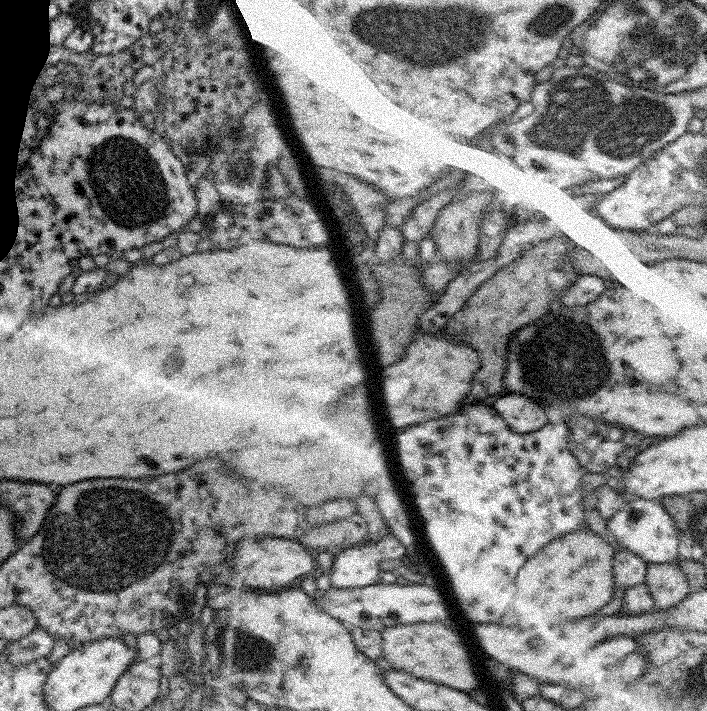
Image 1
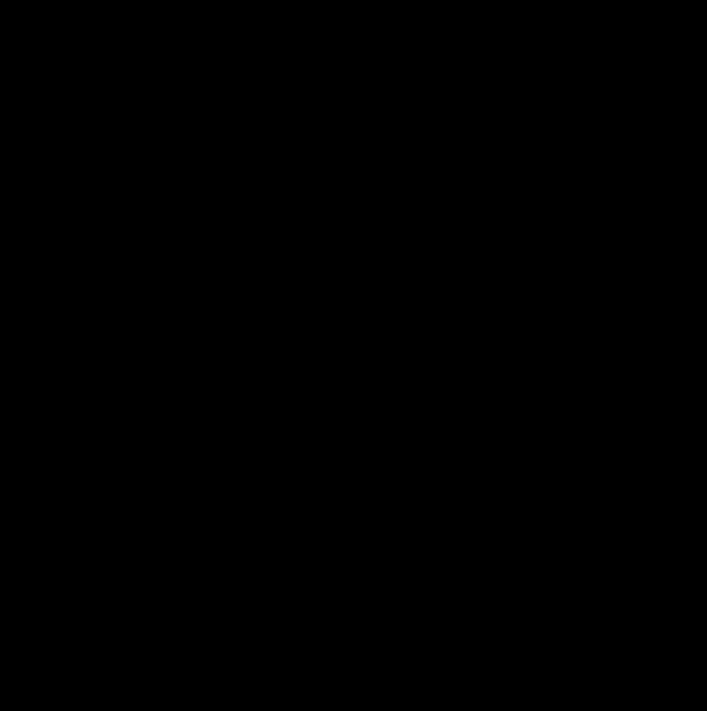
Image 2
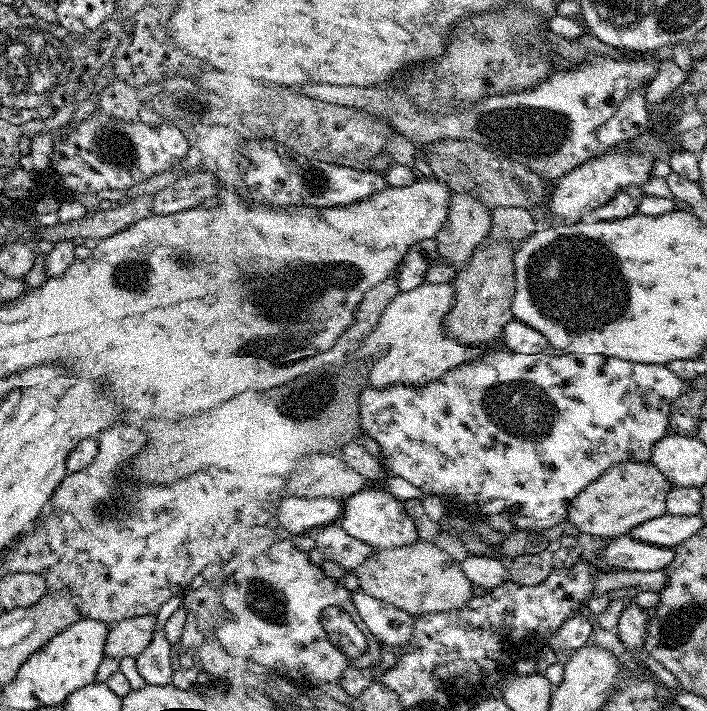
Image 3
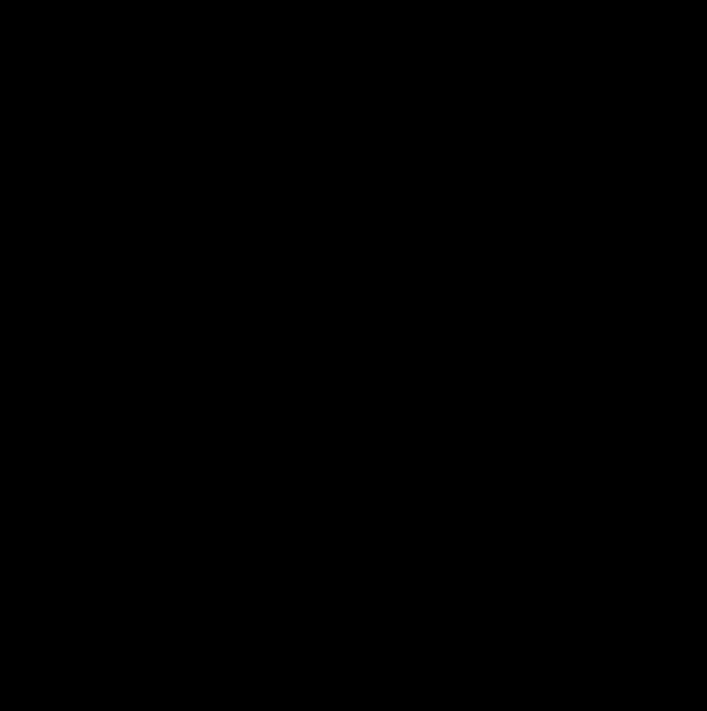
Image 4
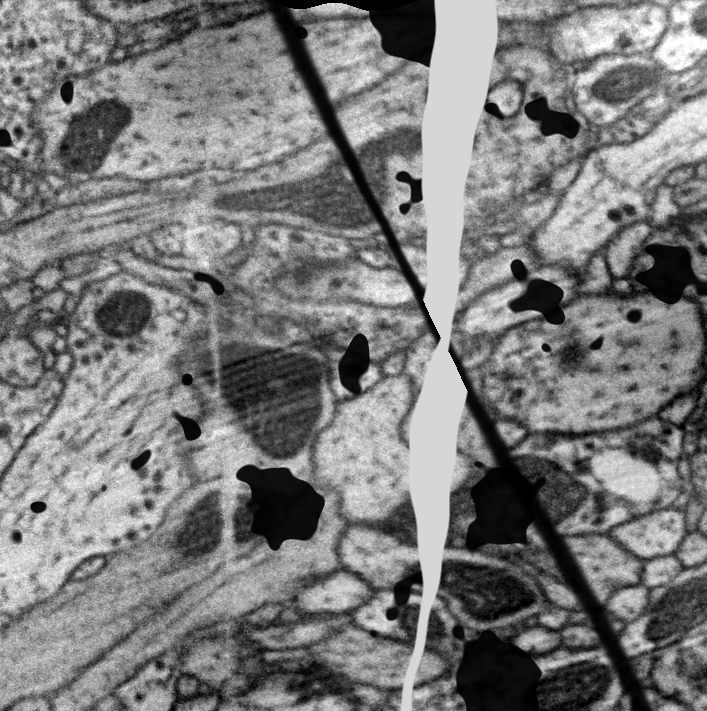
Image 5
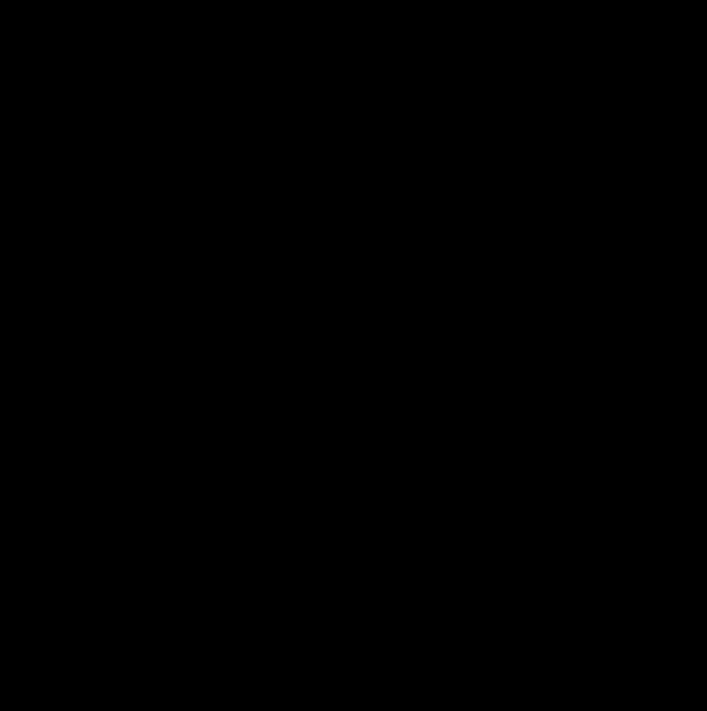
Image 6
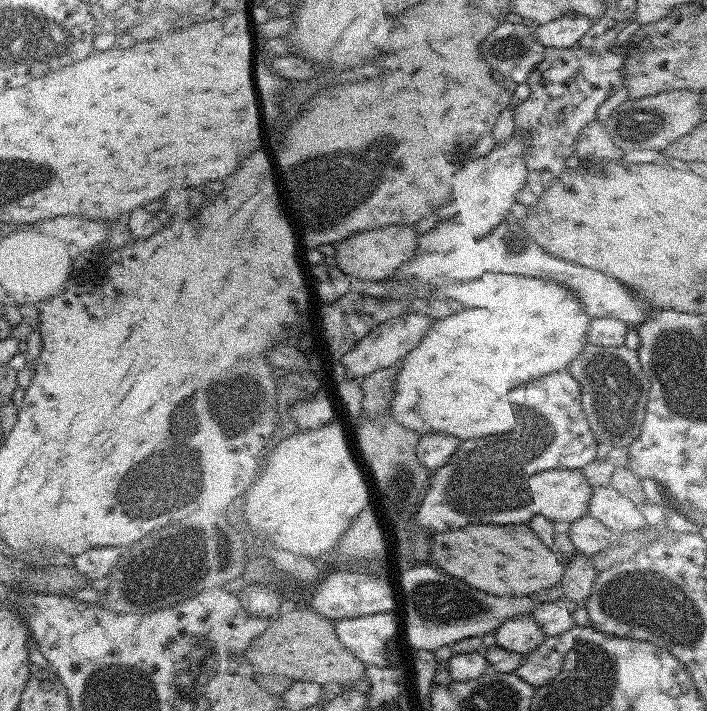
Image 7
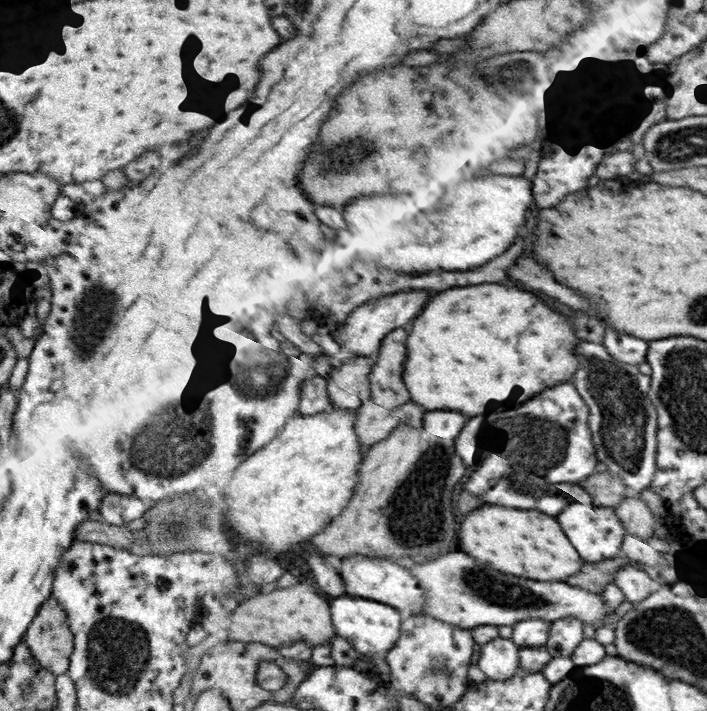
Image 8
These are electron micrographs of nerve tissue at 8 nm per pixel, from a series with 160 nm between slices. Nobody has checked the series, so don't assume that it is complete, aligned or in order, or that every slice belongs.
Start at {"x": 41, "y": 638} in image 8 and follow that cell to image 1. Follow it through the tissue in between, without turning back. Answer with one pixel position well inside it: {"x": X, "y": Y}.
{"x": 13, "y": 623}

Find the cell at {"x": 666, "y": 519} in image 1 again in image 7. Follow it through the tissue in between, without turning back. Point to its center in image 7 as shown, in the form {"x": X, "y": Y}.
{"x": 564, "y": 495}

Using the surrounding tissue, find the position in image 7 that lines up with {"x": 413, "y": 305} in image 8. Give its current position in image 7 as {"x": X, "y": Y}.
{"x": 390, "y": 343}

